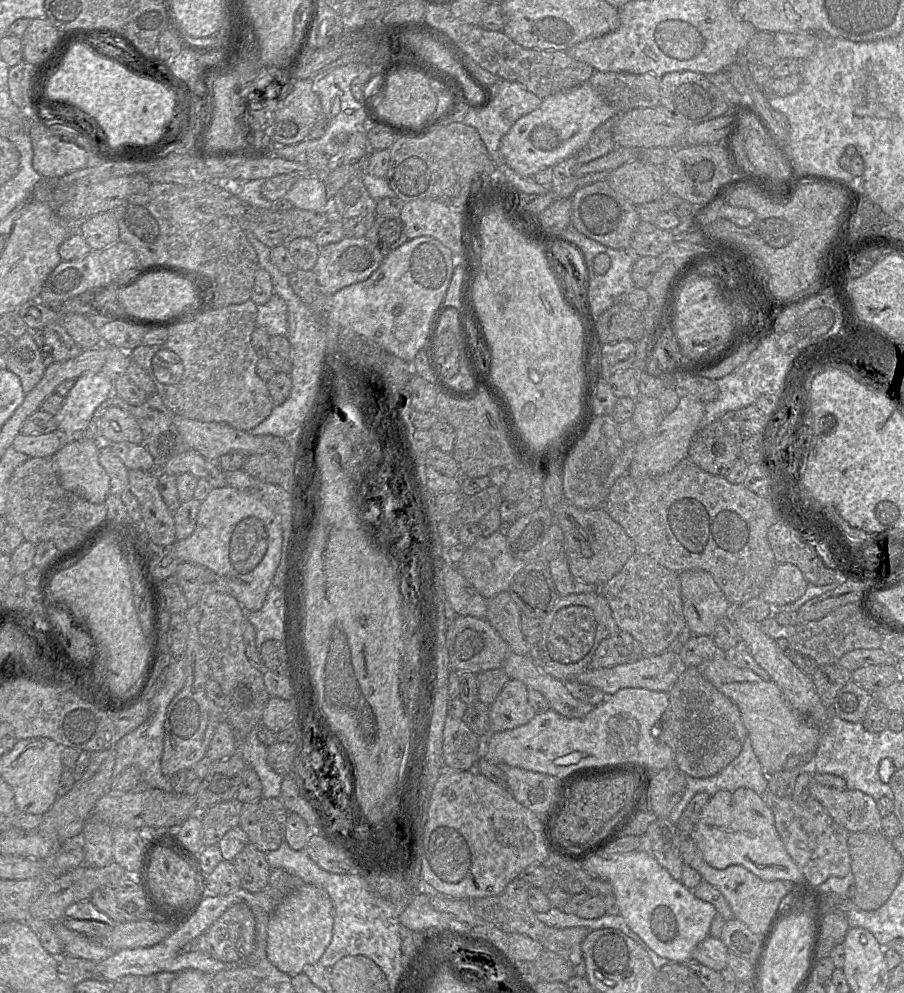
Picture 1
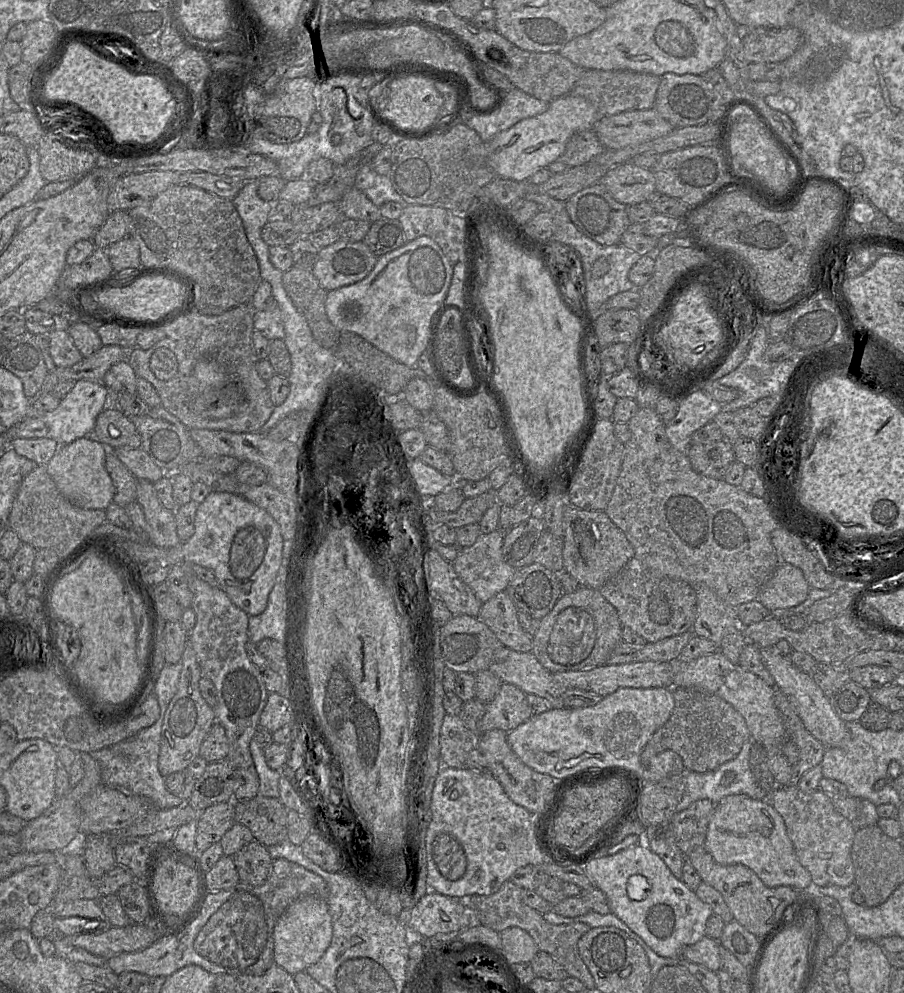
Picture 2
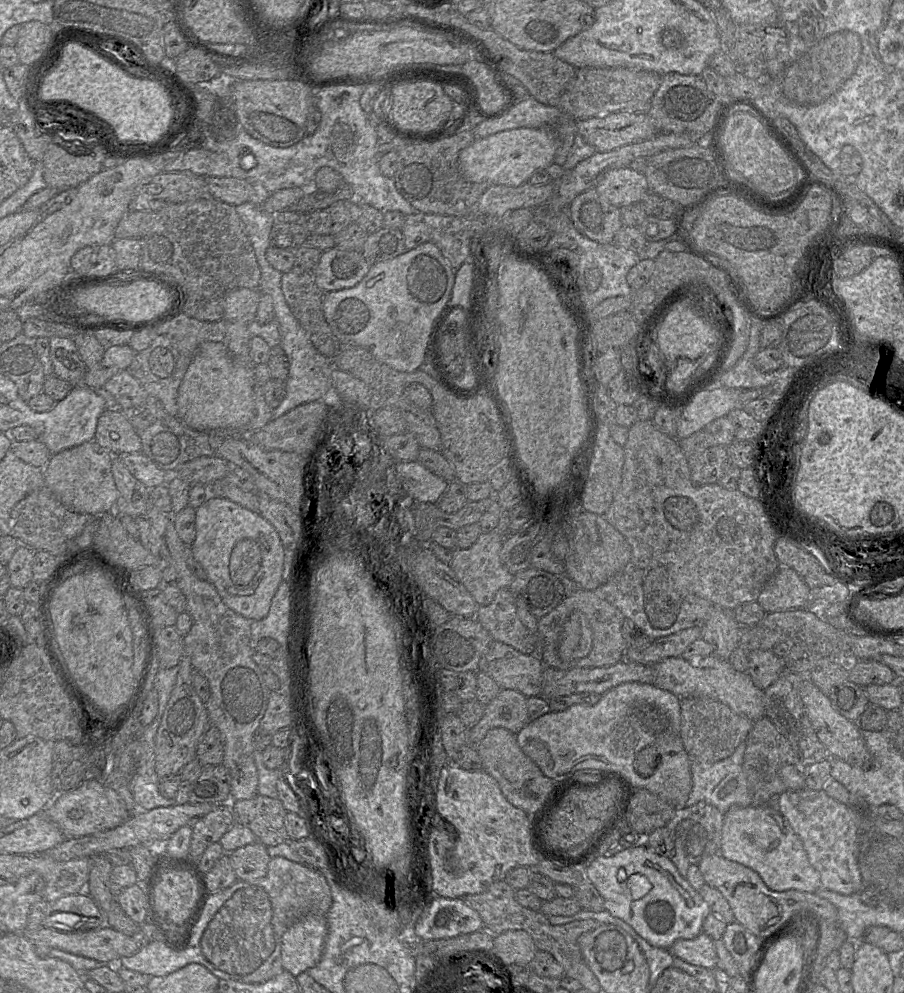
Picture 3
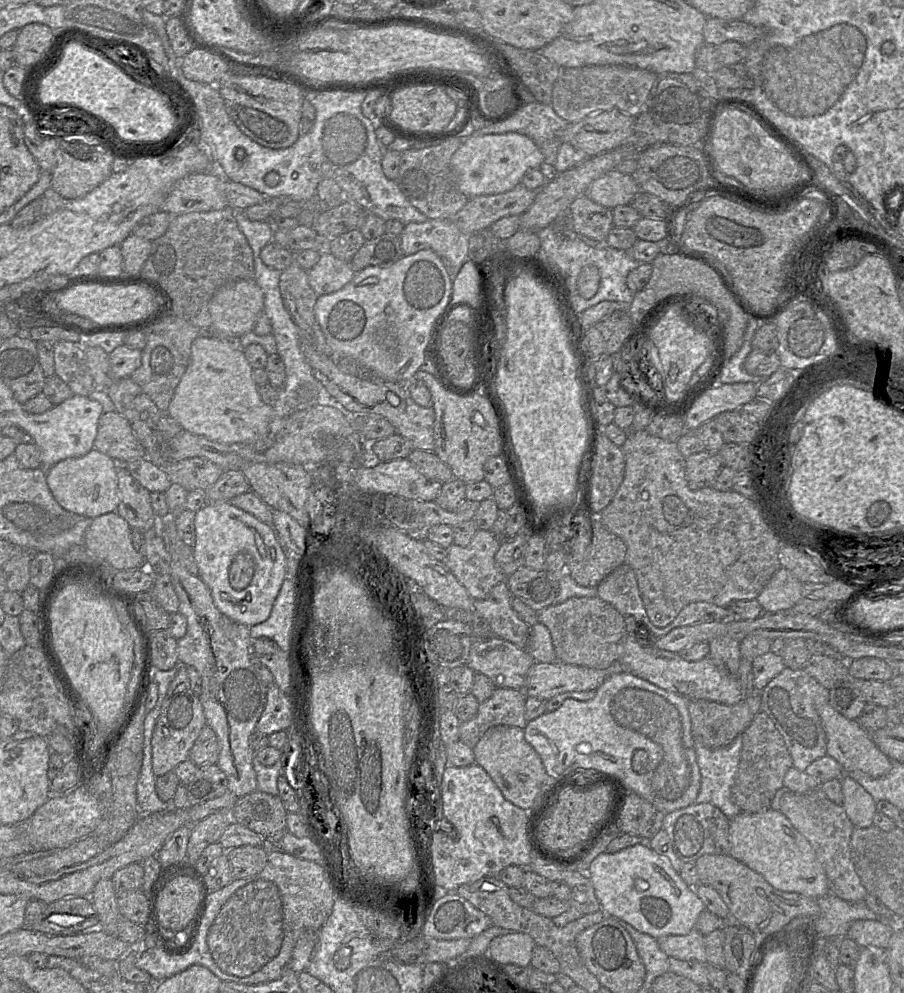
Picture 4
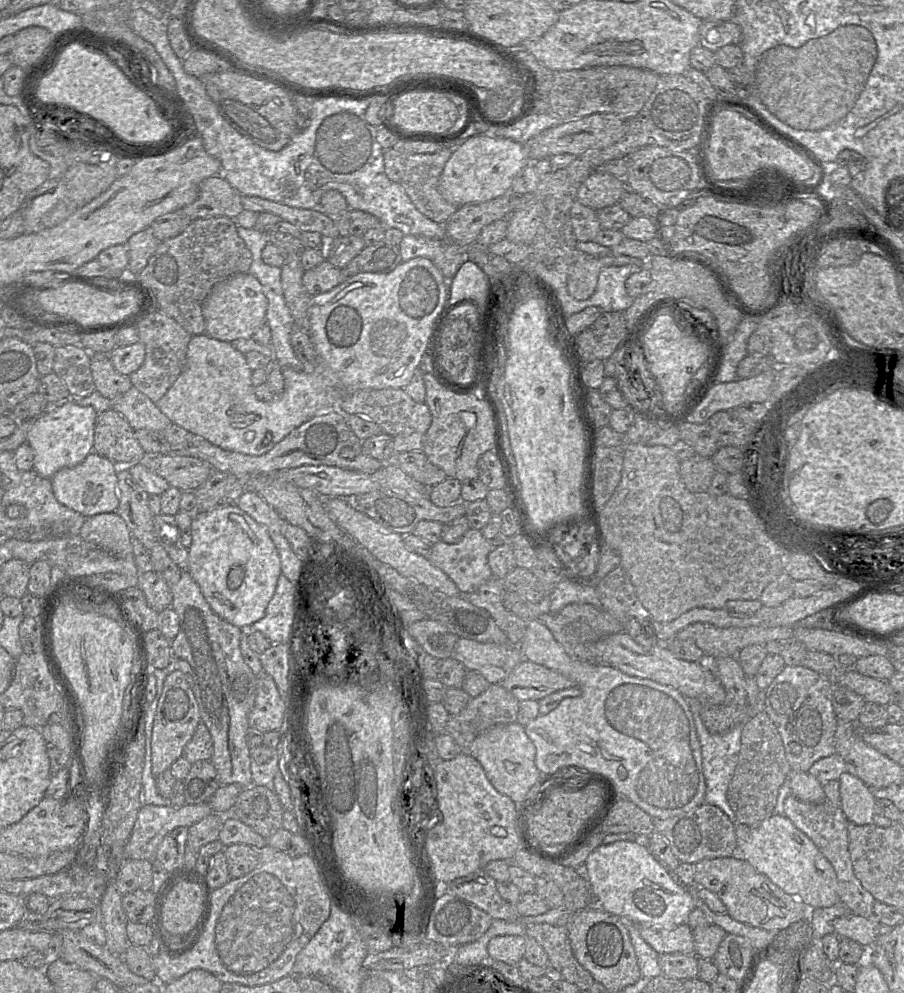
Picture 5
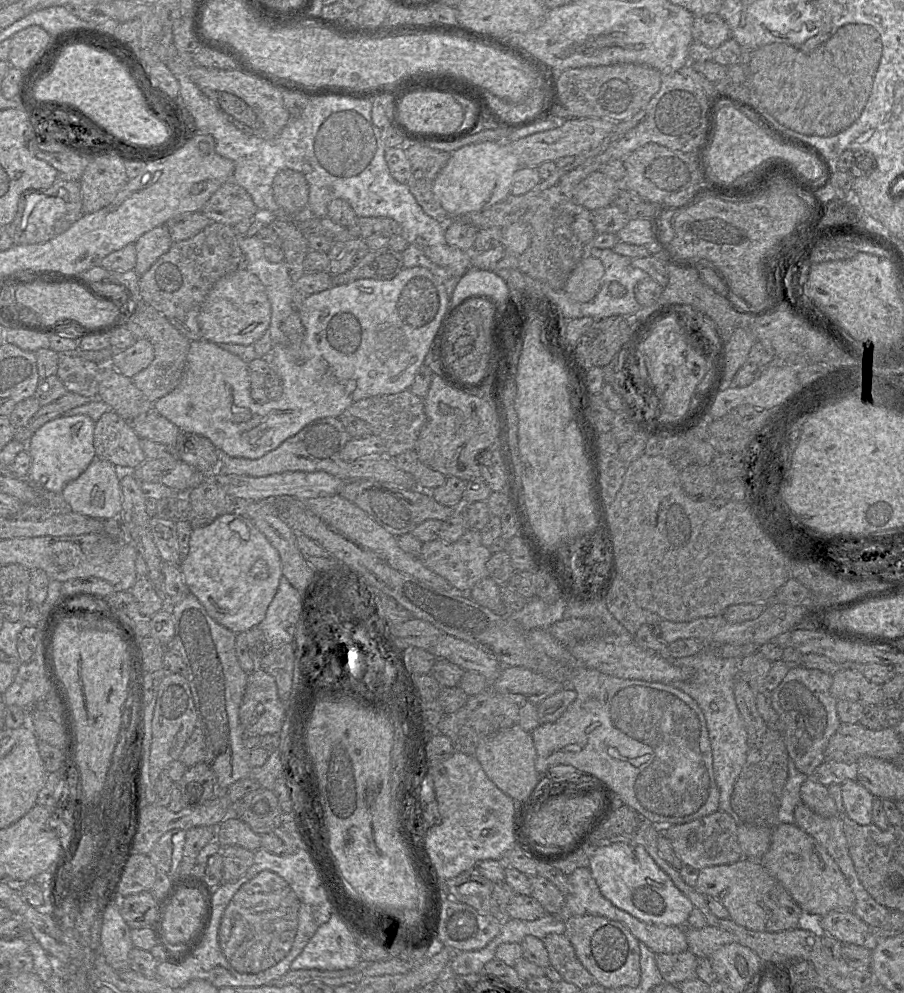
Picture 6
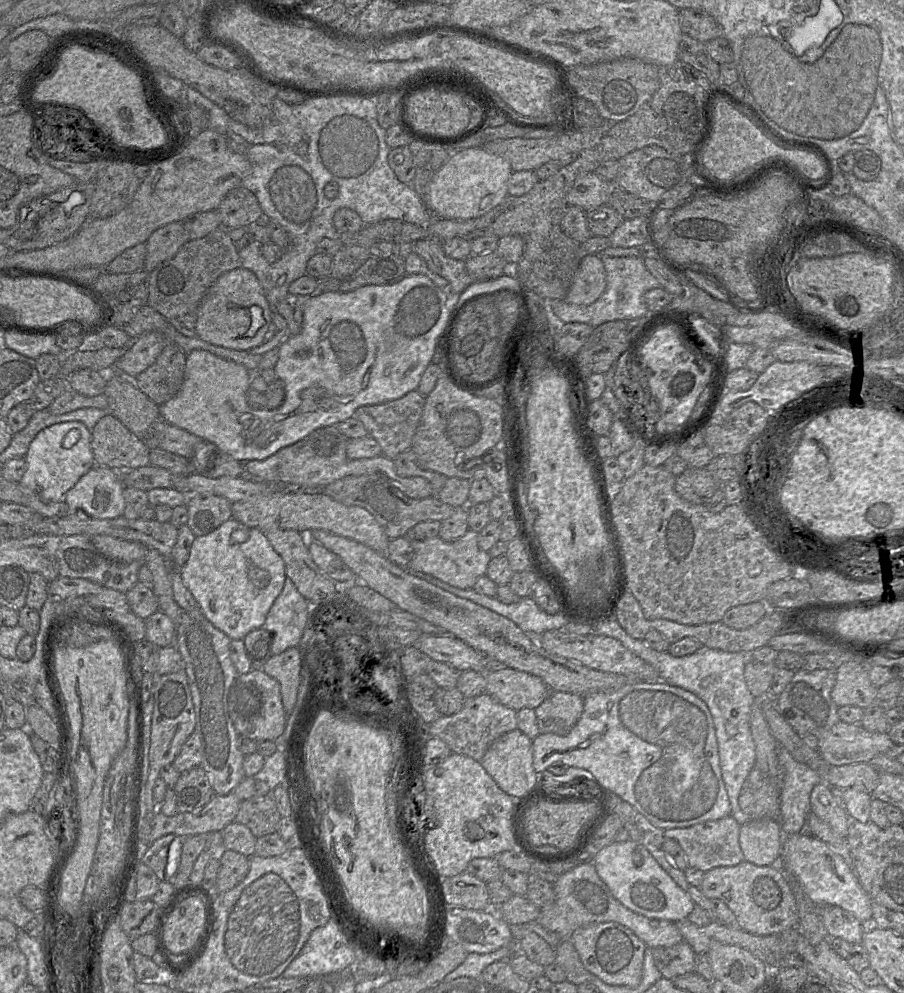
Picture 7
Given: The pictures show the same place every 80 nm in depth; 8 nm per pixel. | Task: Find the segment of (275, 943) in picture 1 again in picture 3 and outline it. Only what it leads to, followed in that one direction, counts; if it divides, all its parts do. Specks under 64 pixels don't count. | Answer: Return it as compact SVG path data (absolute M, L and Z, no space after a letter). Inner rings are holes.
M306 915L282 936L283 969L294 976L314 967L321 959L328 933L326 916Z

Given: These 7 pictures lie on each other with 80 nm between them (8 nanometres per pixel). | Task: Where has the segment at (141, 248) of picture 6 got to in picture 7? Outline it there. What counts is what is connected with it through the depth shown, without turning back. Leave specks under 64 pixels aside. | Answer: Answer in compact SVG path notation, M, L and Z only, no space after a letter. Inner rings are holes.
M183 222L159 228L146 242L146 257L142 270L151 273L158 265L173 258L188 241L189 235Z

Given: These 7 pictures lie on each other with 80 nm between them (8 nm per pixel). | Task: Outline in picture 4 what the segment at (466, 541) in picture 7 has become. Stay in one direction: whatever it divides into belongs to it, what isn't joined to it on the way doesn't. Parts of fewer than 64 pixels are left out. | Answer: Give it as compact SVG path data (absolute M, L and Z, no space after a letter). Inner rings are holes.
M478 530L467 546L452 544L447 548L447 557L444 563L466 588L473 600L485 599L493 587L506 581L507 577L500 571L495 562L495 555L500 544L500 538L494 535L492 531Z

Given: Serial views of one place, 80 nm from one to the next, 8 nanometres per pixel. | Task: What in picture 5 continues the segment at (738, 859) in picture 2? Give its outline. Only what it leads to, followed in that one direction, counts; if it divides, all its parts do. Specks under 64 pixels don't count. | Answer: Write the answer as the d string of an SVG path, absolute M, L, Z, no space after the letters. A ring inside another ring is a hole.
M773 814L759 825L735 825L737 854L784 892L798 898L808 909L826 908L840 902L837 875L813 841L785 815Z

